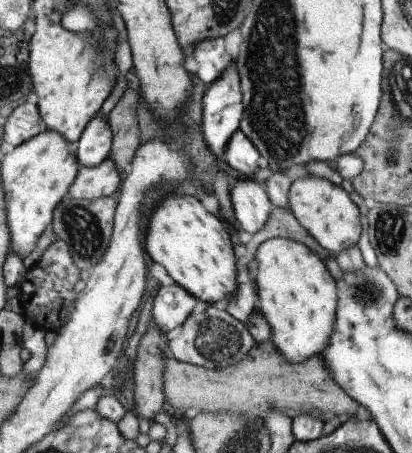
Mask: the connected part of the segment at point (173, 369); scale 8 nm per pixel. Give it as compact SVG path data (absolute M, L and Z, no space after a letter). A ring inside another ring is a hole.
M256 344L252 346L252 350L248 352L248 356L243 358L243 362L236 364L236 366L230 366L230 368L224 368L224 370L210 370L201 366L194 366L188 363L180 362L175 358L166 357L166 364L164 364L164 396L165 401L178 412L188 412L189 414L208 411L211 413L218 413L222 411L233 413L248 413L254 415L260 415L264 417L266 412L270 410L276 410L280 414L286 414L292 420L300 414L308 414L308 416L314 416L314 418L320 418L322 422L326 423L328 420L332 420L334 416L338 414L348 414L351 417L355 417L360 404L356 400L352 400L345 390L340 390L340 386L334 382L334 378L330 376L330 372L326 370L326 364L320 356L312 358L310 362L304 362L302 366L292 366L288 368L288 364L284 362L284 358L280 358L280 354L276 352L274 356L274 348L272 344L266 346L266 350L262 348L264 344Z

